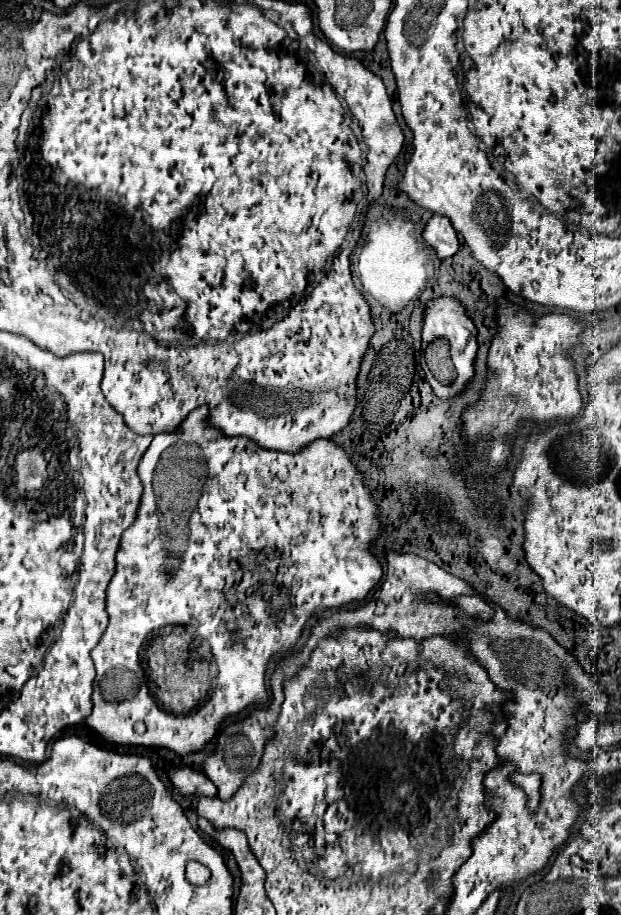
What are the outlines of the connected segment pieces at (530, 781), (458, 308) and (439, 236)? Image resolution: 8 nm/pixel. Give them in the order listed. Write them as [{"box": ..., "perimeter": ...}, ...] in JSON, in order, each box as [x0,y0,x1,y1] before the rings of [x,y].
[{"box":[512,774,540,810],"perimeter":[[[514,774],[512,776],[512,782],[516,782],[516,784],[520,784],[524,790],[526,790],[526,794],[528,794],[528,806],[534,810],[536,808],[536,804],[538,804],[538,788],[540,788],[540,776],[538,774]]]},{"box":[422,296,478,398],"perimeter":[[[454,296],[434,298],[434,300],[430,300],[426,304],[426,310],[424,310],[424,330],[422,330],[422,350],[426,348],[428,342],[434,340],[434,336],[446,338],[450,342],[450,354],[452,354],[452,362],[456,366],[458,378],[450,386],[444,386],[444,384],[438,384],[438,380],[434,378],[434,374],[432,374],[432,370],[428,366],[426,366],[426,374],[428,374],[428,380],[432,382],[432,392],[436,396],[440,396],[440,398],[450,398],[450,396],[458,394],[468,384],[470,376],[474,374],[474,356],[476,356],[476,350],[478,350],[474,322],[472,322],[468,310],[464,310],[464,304],[456,302]]]},{"box":[422,214,458,260],"perimeter":[[[434,214],[428,220],[422,236],[430,246],[436,248],[438,258],[442,258],[442,260],[458,252],[458,234],[452,226],[452,220],[446,218],[446,216]]]}]

